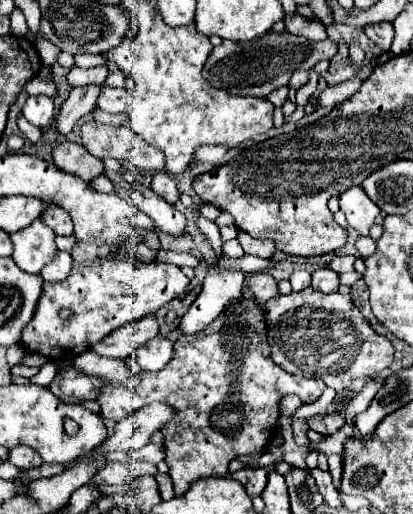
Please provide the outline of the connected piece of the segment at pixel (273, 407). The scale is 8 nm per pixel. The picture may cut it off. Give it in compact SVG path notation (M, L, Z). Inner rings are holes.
M247 294L239 298L235 304L231 304L229 310L217 316L205 330L193 336L177 338L171 362L159 372L131 374L123 360L97 356L93 350L75 356L73 366L79 372L105 382L97 396L97 402L101 406L101 416L107 420L119 422L123 416L129 416L131 412L151 402L163 402L175 410L175 418L161 428L165 436L165 462L169 464L169 476L173 480L175 496L185 494L195 480L209 476L225 476L227 466L233 458L255 456L265 452L273 434L277 432L279 402L283 396L295 394L301 398L303 404L313 404L325 390L325 382L321 378L291 376L271 360L271 348L267 342L267 318L263 306Z

